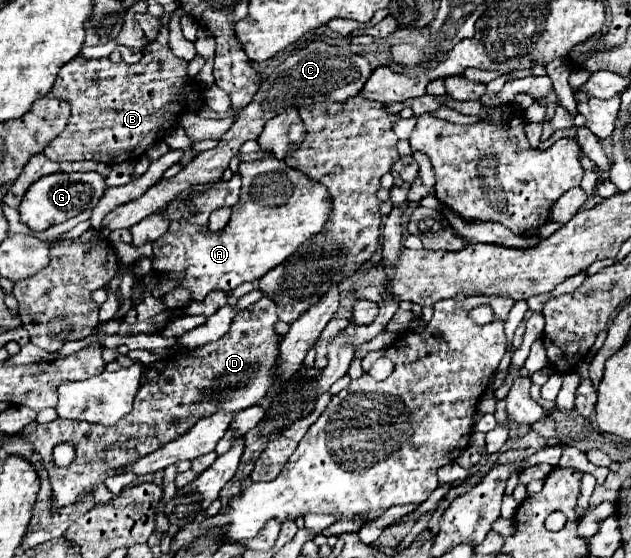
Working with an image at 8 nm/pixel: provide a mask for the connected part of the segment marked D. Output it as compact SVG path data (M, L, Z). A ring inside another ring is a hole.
M263 296L259 302L235 316L229 332L221 340L171 356L163 374L149 370L147 376L141 378L133 410L113 428L63 418L57 418L51 424L39 424L39 428L29 434L29 440L41 454L49 472L53 508L73 504L81 494L93 490L95 484L105 482L105 478L113 476L113 472L125 464L135 462L137 458L183 436L197 420L213 416L213 412L219 410L239 412L263 400L273 382L271 372L279 356L275 322L275 304ZM63 442L75 446L75 460L67 468L55 466L53 462L53 448Z

